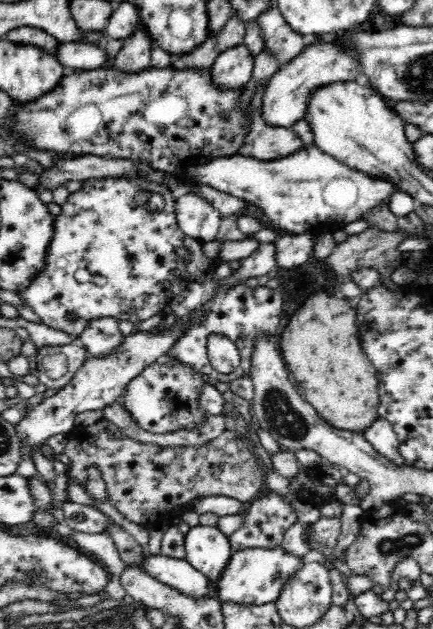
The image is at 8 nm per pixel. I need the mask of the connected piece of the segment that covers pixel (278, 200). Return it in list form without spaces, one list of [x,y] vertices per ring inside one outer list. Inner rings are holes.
[[[314,145],[270,161],[239,153],[212,158],[209,162],[185,167],[179,176],[259,206],[280,233],[341,230],[373,207],[389,202],[396,192],[394,184],[357,172]]]

